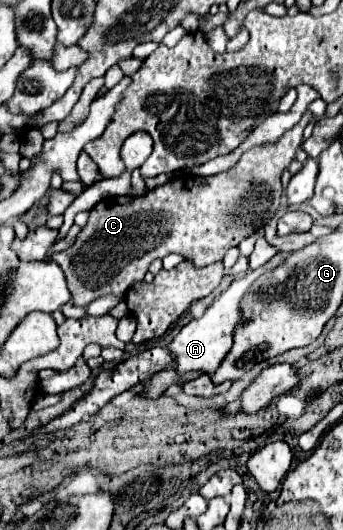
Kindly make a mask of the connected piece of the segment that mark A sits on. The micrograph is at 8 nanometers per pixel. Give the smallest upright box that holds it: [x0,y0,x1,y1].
[167,253,287,375]

